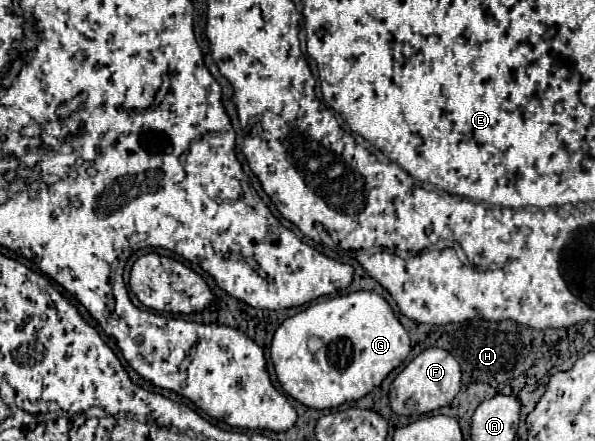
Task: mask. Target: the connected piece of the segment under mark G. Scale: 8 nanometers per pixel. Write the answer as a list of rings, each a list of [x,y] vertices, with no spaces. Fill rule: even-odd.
[[[349,292],[349,294],[339,294],[337,298],[329,298],[323,302],[311,304],[307,310],[287,318],[273,336],[271,342],[271,360],[273,368],[277,374],[277,380],[281,382],[283,390],[295,398],[297,402],[325,410],[325,408],[337,408],[345,402],[353,402],[369,394],[373,388],[377,388],[391,370],[403,364],[403,360],[411,352],[411,342],[407,330],[401,326],[399,318],[395,316],[393,308],[385,298],[381,298],[375,292]],[[311,336],[317,336],[323,340],[325,348],[315,352],[315,356],[307,350],[307,340]]]

